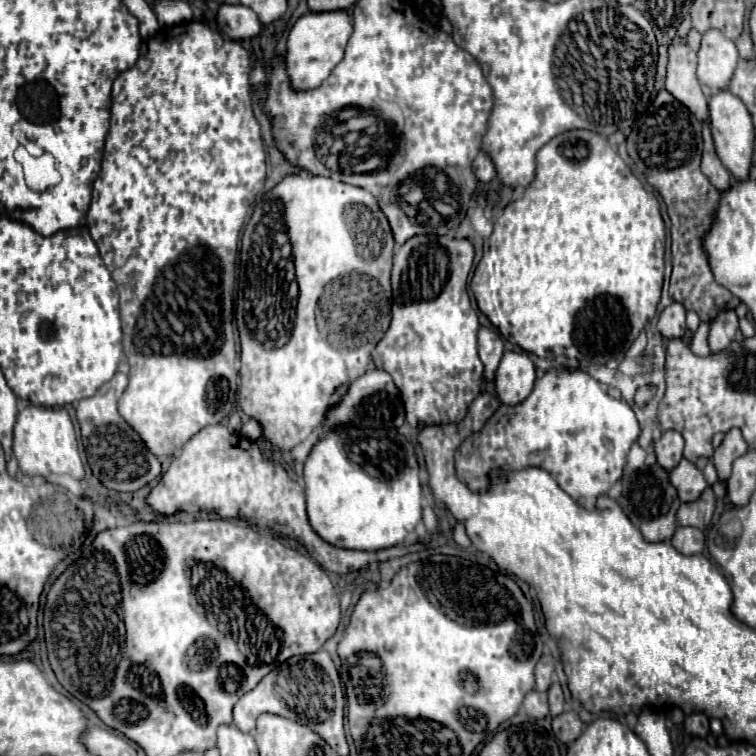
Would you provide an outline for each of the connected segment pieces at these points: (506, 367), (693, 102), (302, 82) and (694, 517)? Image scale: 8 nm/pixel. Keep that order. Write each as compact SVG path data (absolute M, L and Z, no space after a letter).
M504 352L494 378L496 394L504 404L514 406L520 404L524 398L528 398L534 380L536 380L536 372L528 354Z
M686 44L670 46L670 62L666 76L666 90L680 100L700 122L708 120L708 100L702 94L700 82L696 78L696 52Z
M308 12L296 20L286 42L286 74L294 90L314 90L330 76L332 68L342 60L346 42L352 34L352 20L348 12Z
M708 486L708 490L704 490L704 494L696 502L680 504L676 520L680 526L694 526L694 528L704 530L712 520L714 508L716 508L716 496L712 488Z

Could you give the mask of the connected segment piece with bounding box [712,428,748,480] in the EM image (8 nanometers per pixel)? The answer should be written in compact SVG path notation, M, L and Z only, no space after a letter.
M736 428L728 430L724 440L722 440L722 444L716 448L714 458L712 458L720 480L728 480L730 470L732 470L732 462L738 456L746 454L746 450L748 450L748 444L744 442L744 436L740 434L740 430L736 430Z

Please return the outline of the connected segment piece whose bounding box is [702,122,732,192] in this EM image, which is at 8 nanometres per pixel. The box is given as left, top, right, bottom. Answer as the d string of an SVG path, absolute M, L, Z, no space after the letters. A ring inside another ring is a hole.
M708 122L702 124L702 136L704 136L704 154L702 154L702 172L706 174L706 178L712 182L712 186L718 188L718 192L724 192L730 188L732 184L732 176L730 172L724 168L724 164L720 162L720 158L716 156L714 150L714 142L710 136L710 126Z

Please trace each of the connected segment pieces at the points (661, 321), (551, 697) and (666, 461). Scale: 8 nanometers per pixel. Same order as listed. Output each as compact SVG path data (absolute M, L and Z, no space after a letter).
M672 302L668 308L662 310L658 318L658 330L664 338L682 338L686 332L686 310L682 304Z
M554 682L548 688L548 702L550 702L550 714L558 716L564 710L564 696L562 696L562 688L558 682Z
M666 430L662 436L654 442L656 458L658 464L664 470L672 470L680 460L682 460L682 450L684 450L684 438L676 430Z

